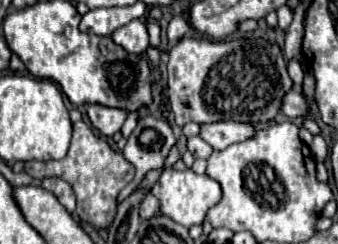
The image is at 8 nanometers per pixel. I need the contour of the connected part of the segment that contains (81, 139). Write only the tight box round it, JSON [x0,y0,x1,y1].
[26,120,135,228]

